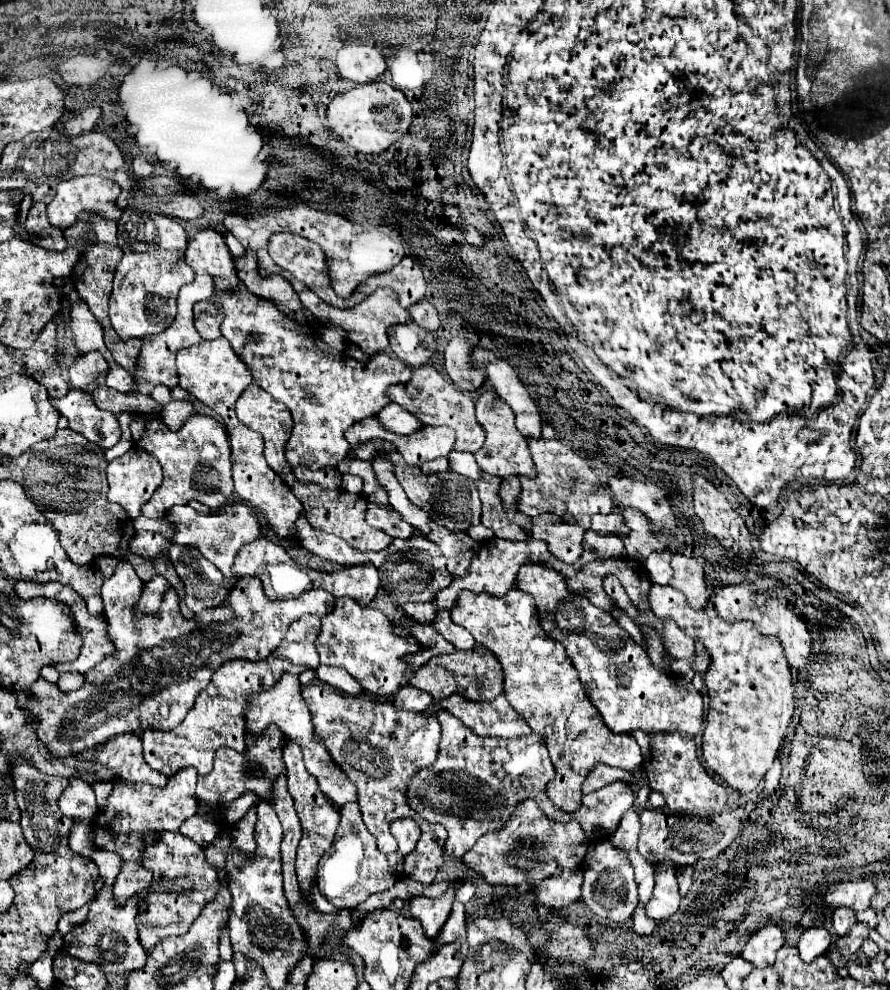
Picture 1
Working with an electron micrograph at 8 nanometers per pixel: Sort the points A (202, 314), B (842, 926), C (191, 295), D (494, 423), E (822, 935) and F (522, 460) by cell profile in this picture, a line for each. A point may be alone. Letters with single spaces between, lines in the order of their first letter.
A
B
C
D F
E

